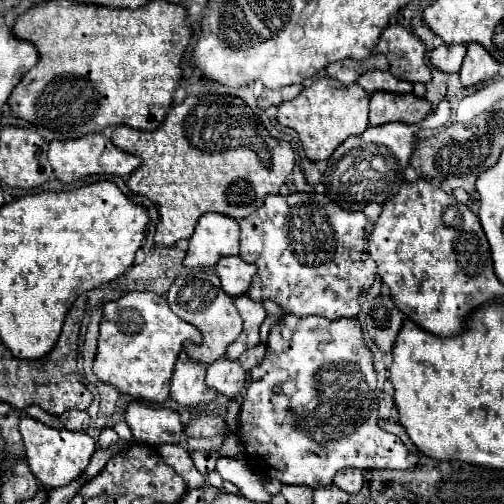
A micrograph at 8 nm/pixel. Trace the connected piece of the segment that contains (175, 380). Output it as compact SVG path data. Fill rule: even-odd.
M181 352L171 376L171 398L183 406L203 406L215 400L213 388L207 388L205 384L205 364L199 364Z

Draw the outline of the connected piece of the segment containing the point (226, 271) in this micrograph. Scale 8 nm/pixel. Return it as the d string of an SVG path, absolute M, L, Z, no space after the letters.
M225 256L217 262L217 276L221 278L221 286L229 296L245 294L255 272L255 264L247 264L241 256Z

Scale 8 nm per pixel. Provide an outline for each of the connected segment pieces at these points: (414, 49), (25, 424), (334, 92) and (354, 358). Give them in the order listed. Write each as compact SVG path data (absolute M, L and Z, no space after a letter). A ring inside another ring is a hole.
M389 24L381 36L379 36L379 42L377 46L373 48L373 54L383 54L387 56L391 68L389 72L395 74L395 78L399 80L407 80L407 82L429 82L431 80L431 70L429 66L425 64L425 44L415 36L411 34L405 26L401 24Z
M31 416L21 418L21 434L25 442L27 452L27 464L35 478L49 488L65 486L81 476L81 472L87 468L93 452L95 452L95 440L85 432L71 432L71 430L57 430L51 426L45 426Z
M321 78L309 82L297 98L279 104L277 120L279 124L297 130L307 158L317 162L327 160L333 154L333 150L349 136L361 134L369 126L367 114L369 114L369 94L363 92L359 84L333 86L329 84L329 80Z
M287 314L283 316L269 332L269 340L267 340L267 354L263 358L261 364L257 364L251 370L251 384L241 400L241 416L239 416L239 440L245 446L245 458L247 464L251 462L251 466L257 470L257 474L261 474L263 478L277 478L283 484L303 484L303 486L311 486L311 488L319 488L319 486L331 486L333 484L333 476L343 470L343 468L361 468L361 470L377 470L377 468L395 468L395 470L415 470L419 468L419 456L411 454L405 444L395 436L395 434L387 434L385 430L381 430L377 426L377 394L375 394L375 384L377 384L377 374L373 370L373 354L367 348L367 344L363 342L363 332L361 326L357 322L357 318L341 318L341 320L327 320L323 316L293 316Z

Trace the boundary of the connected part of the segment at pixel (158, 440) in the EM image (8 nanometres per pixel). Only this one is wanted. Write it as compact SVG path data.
M131 402L125 410L125 422L133 432L133 438L147 446L179 444L183 436L179 412L165 406Z

